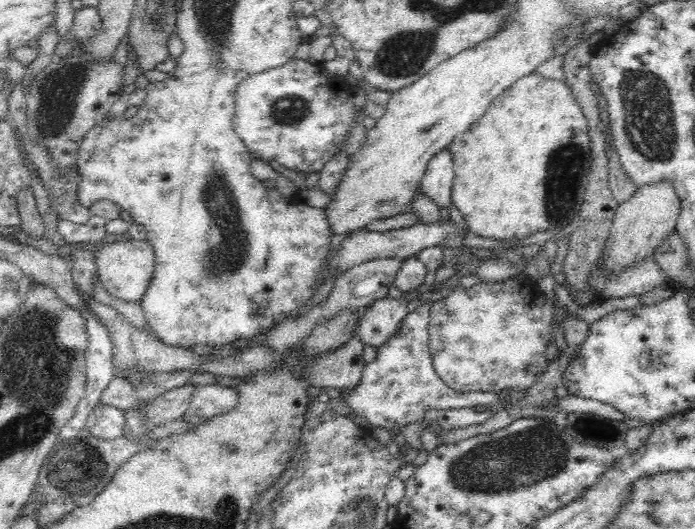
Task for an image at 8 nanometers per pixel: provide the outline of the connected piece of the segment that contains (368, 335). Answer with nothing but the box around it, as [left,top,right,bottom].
[356,296,408,348]

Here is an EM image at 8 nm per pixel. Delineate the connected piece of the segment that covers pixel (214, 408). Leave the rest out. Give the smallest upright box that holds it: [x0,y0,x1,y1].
[189,384,238,419]

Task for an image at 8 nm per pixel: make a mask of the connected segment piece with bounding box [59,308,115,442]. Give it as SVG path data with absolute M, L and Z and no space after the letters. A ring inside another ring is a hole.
M80 308L80 313L82 313L82 317L84 317L84 321L86 321L85 329L88 333L88 346L85 350L85 394L84 398L82 398L78 406L76 406L76 410L74 412L74 416L72 416L72 419L68 420L68 424L66 424L66 426L64 426L60 430L60 442L63 442L64 440L74 439L75 437L78 437L80 434L84 434L85 425L88 421L88 418L90 417L90 414L92 413L92 410L94 410L94 408L96 408L96 406L99 404L100 396L102 396L104 390L106 390L108 384L115 376L111 359L112 343L106 328L104 328L103 324L99 323L99 320L89 310L85 310L85 308Z

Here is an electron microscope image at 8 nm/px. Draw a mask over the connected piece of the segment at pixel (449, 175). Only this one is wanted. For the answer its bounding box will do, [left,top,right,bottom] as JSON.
[419,148,454,209]

